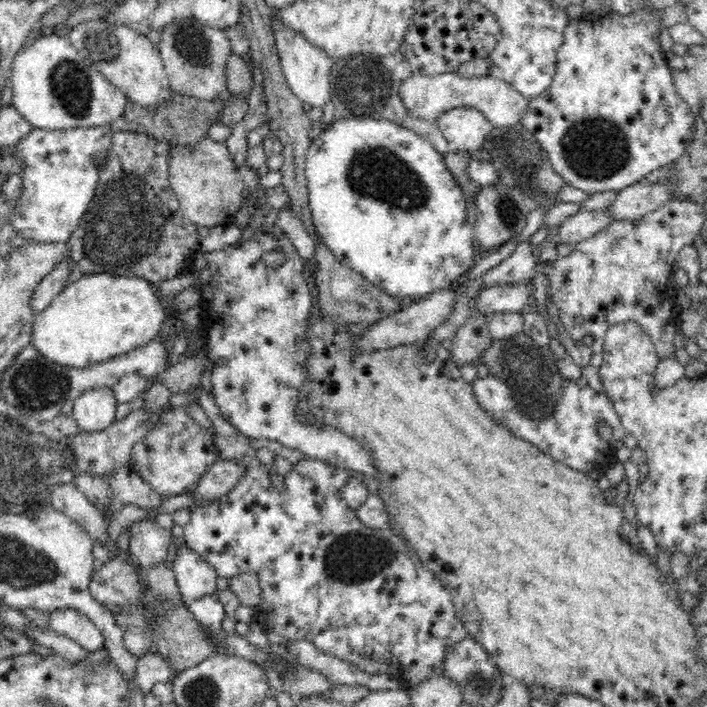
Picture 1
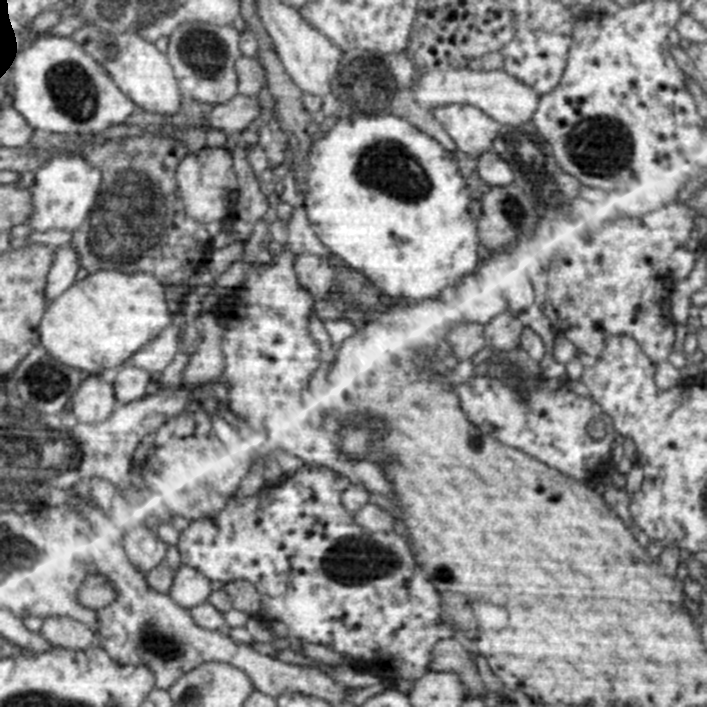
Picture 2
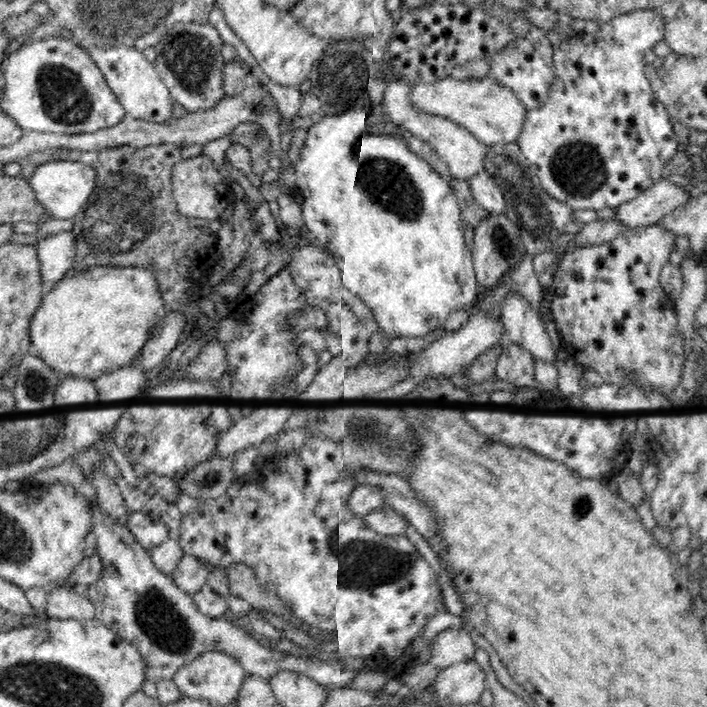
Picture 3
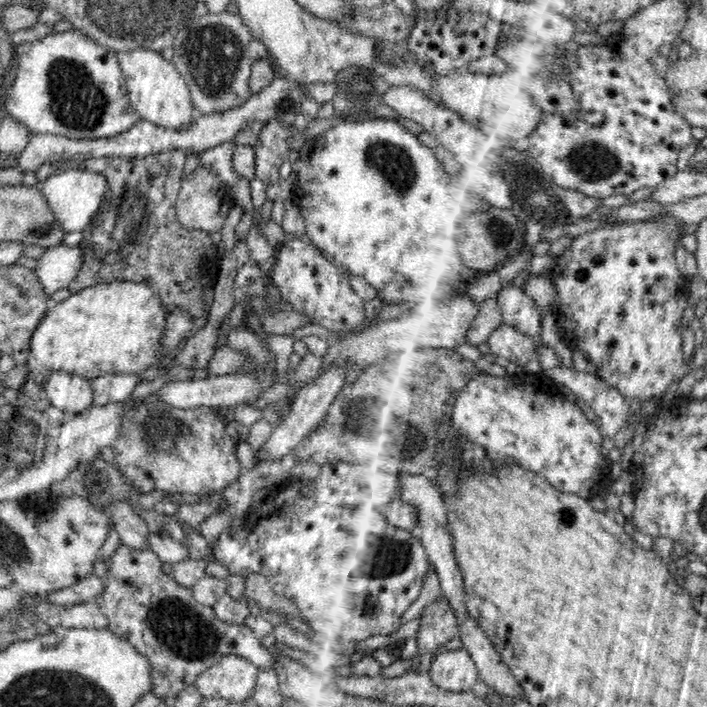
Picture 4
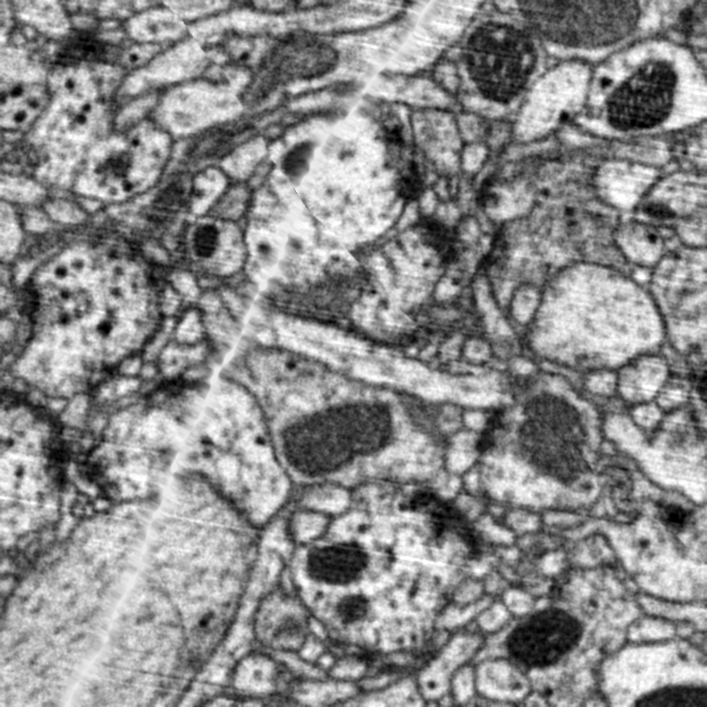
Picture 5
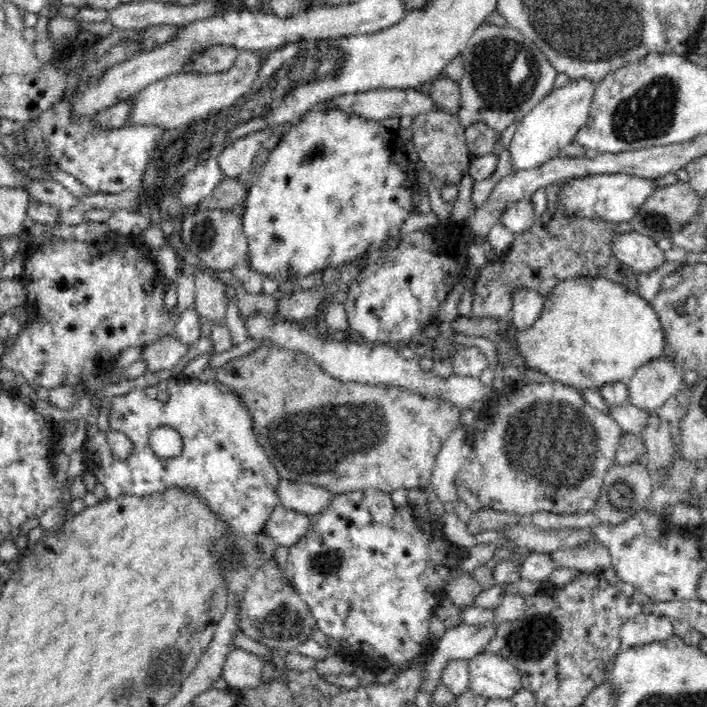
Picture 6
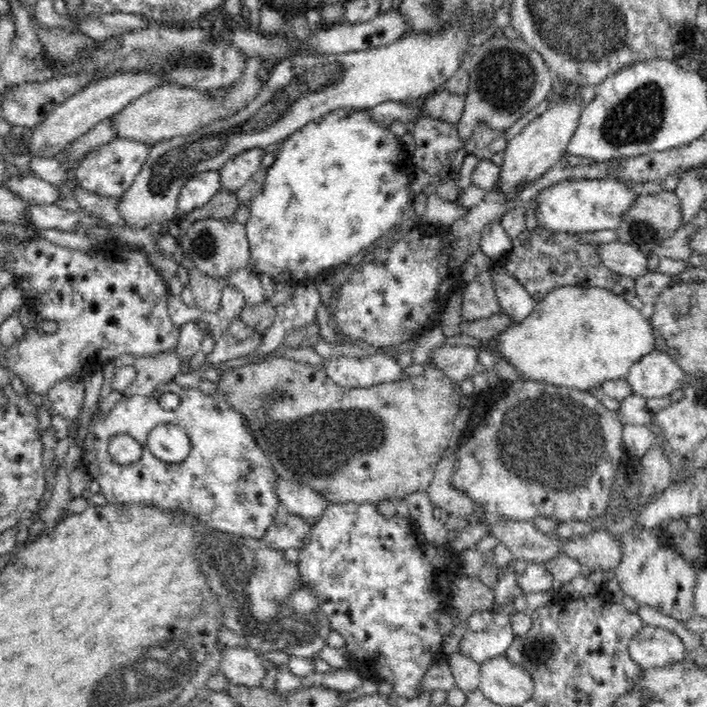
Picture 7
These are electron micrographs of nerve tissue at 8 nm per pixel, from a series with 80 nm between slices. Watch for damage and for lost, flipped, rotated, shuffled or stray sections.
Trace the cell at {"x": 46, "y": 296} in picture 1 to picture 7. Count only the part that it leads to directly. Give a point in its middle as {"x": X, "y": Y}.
{"x": 620, "y": 258}

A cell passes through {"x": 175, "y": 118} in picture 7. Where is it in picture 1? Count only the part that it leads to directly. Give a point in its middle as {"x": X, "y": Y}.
{"x": 427, "y": 98}

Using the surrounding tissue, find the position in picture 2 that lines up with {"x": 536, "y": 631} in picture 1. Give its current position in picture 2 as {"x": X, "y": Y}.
{"x": 530, "y": 635}

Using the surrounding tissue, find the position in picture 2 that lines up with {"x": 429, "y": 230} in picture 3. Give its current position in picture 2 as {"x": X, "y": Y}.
{"x": 432, "y": 203}

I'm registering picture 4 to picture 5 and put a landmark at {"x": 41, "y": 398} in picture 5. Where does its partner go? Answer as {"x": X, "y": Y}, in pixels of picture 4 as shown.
{"x": 660, "y": 406}

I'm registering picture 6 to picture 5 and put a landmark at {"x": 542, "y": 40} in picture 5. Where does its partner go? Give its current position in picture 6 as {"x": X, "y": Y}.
{"x": 545, "y": 51}

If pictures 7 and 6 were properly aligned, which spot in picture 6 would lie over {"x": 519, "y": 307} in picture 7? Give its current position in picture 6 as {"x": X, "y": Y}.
{"x": 528, "y": 305}

